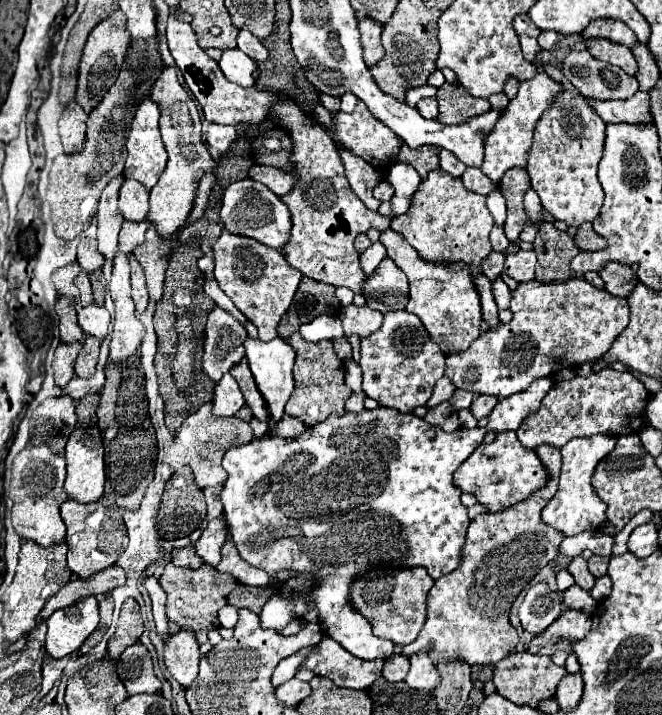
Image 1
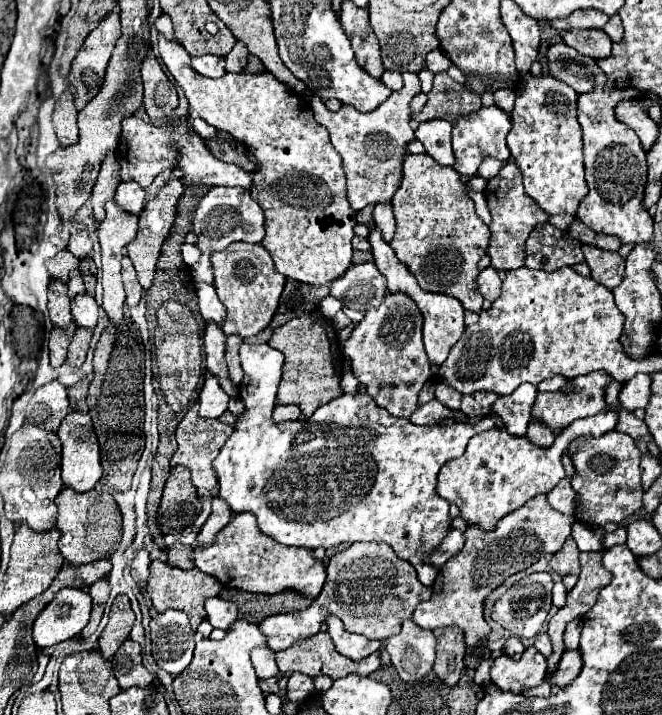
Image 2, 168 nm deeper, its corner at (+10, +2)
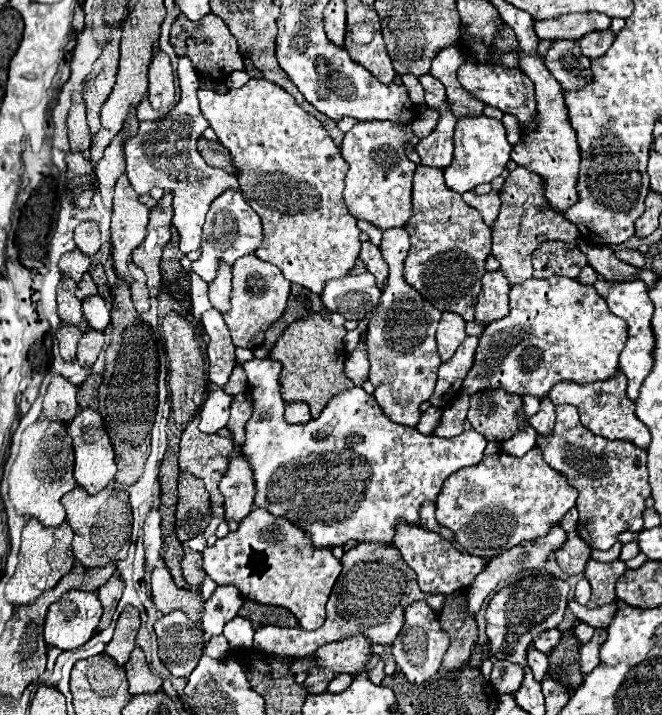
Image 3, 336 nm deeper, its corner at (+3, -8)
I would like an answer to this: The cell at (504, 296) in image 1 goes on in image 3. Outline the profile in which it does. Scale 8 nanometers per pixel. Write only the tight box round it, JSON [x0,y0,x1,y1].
[476,270,510,324]

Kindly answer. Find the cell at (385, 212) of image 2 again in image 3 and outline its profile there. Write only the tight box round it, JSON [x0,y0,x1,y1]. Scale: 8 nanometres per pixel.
[366,228,440,428]

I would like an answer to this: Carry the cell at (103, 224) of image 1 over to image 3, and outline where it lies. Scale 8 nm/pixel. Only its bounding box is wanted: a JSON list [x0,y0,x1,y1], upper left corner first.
[96,110,138,210]

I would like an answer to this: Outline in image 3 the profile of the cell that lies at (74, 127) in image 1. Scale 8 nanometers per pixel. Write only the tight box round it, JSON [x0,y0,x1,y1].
[68,92,92,154]

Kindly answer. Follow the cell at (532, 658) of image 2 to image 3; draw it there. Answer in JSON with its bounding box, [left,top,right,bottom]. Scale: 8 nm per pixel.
[526,648,550,682]

